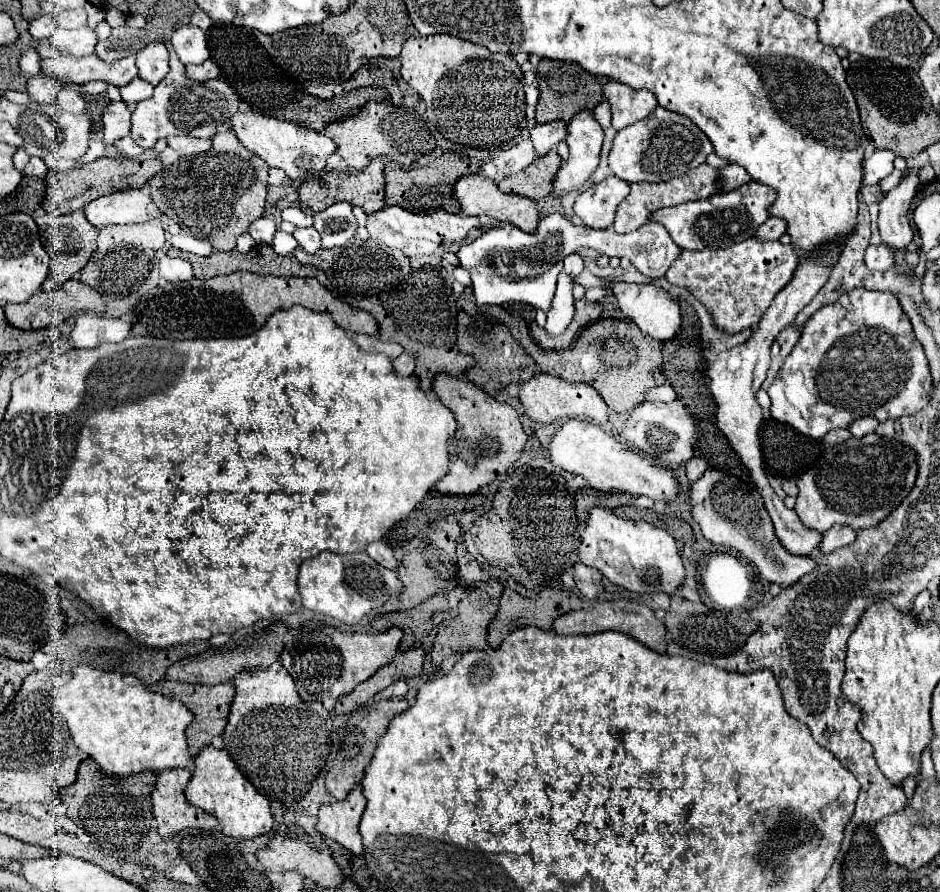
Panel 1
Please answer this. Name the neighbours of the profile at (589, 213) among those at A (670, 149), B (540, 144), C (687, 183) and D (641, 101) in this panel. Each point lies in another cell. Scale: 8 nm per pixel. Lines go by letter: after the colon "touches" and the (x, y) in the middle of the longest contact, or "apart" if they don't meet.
A: touches (621, 179)
B: apart
C: touches (620, 203)
D: apart

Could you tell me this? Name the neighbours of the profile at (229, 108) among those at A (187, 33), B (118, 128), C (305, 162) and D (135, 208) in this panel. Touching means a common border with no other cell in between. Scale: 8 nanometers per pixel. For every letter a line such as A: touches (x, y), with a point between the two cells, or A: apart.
A: touches (176, 53)
B: touches (131, 124)
C: touches (233, 114)
D: apart

